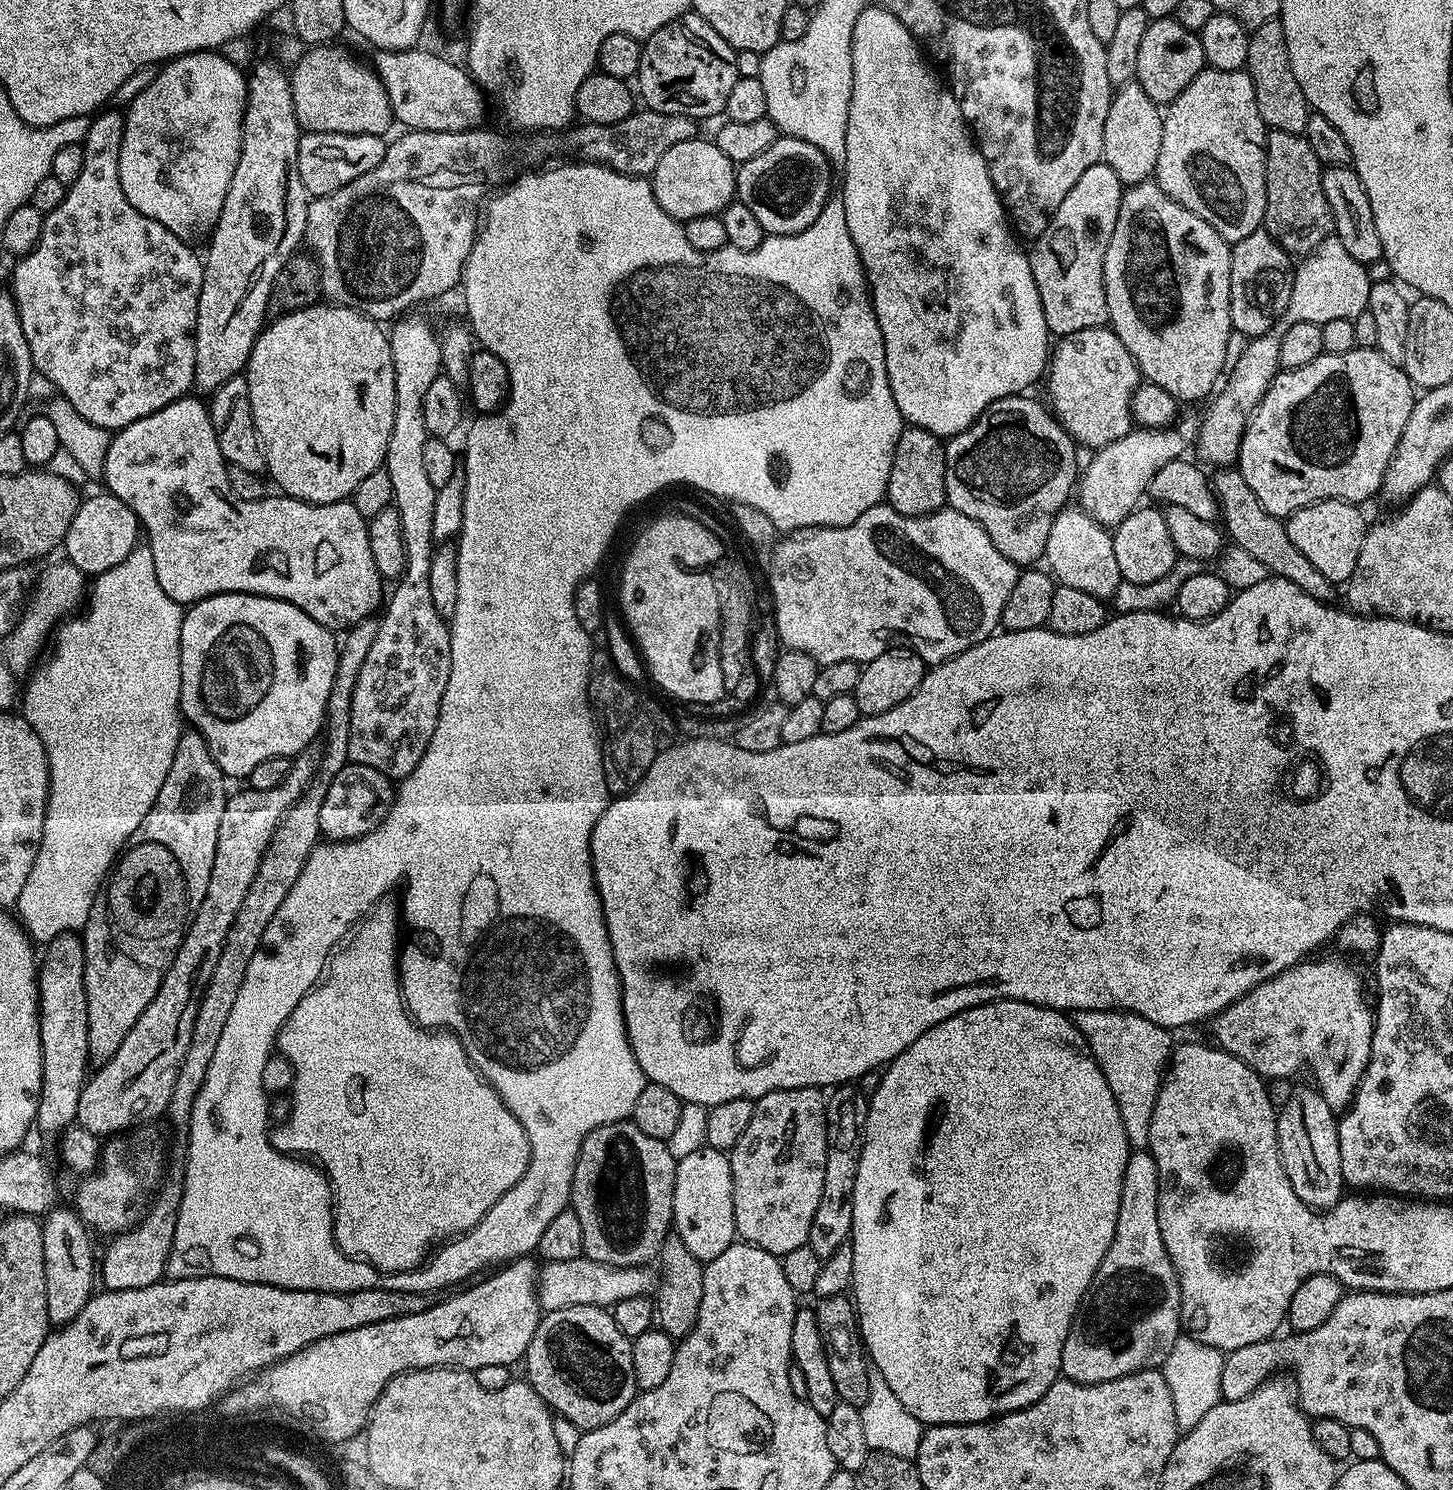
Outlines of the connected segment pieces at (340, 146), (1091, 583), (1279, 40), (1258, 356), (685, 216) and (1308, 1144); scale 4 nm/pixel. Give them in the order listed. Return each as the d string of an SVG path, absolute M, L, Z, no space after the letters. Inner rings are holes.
M305 131L298 142L298 174L309 197L329 196L334 190L346 186L346 182L354 182L354 178L362 178L362 174L374 170L387 149L384 136Z
M1083 510L1068 511L1059 512L1050 526L1050 538L1044 551L1049 564L1047 567L1060 584L1074 586L1074 590L1086 590L1086 594L1094 594L1098 599L1107 601L1122 579L1118 558L1114 558L1109 529L1090 518Z
M1279 19L1251 29L1248 38L1246 71L1248 77L1254 82L1254 90L1258 98L1258 114L1262 114L1262 122L1265 126L1274 132L1303 134L1310 109L1306 102L1306 94L1302 94L1302 86L1298 86L1298 78L1294 78L1294 70L1290 70L1286 30L1280 24Z
M1271 330L1263 336L1251 337L1242 358L1238 358L1238 366L1234 366L1232 373L1223 381L1222 387L1211 397L1212 405L1200 420L1200 433L1196 435L1194 445L1194 452L1205 460L1203 461L1205 465L1227 468L1239 461L1240 443L1248 420L1252 417L1254 409L1262 402L1276 373L1281 371L1278 358L1279 345L1280 332L1276 330Z
M697 138L670 146L670 150L662 154L662 162L658 162L652 171L650 183L654 198L658 198L658 206L662 206L666 214L683 222L723 213L725 206L733 203L736 196L736 170L737 165L726 158L726 154L722 154L711 139Z
M1297 1087L1290 1102L1279 1109L1276 1141L1280 1164L1290 1178L1290 1186L1294 1186L1294 1194L1298 1194L1298 1198L1302 1198L1302 1202L1310 1209L1327 1210L1333 1208L1346 1192L1338 1150L1338 1116L1315 1087L1307 1087Z

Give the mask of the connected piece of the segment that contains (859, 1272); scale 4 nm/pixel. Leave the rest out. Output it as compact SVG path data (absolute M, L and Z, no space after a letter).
M991 1000L989 1004L979 1004L961 1012L954 1012L950 1018L930 1026L930 1030L926 1030L922 1038L910 1042L910 1046L906 1046L906 1050L902 1050L902 1054L895 1056L879 1073L876 1086L871 1089L864 1123L864 1145L862 1154L858 1158L858 1178L854 1178L854 1222L850 1237L850 1247L854 1254L854 1274L850 1292L858 1301L856 1321L860 1323L860 1339L867 1359L886 1378L887 1385L893 1390L895 1397L902 1402L902 1406L924 1426L983 1424L995 1417L1003 1416L1006 1412L1017 1412L1038 1402L1038 1398L1042 1398L1042 1394L1050 1390L1052 1383L1061 1379L1062 1346L1066 1346L1066 1338L1070 1334L1073 1322L1076 1321L1076 1312L1088 1292L1090 1282L1094 1282L1094 1274L1098 1274L1098 1266L1102 1266L1102 1258L1106 1258L1106 1250L1110 1250L1110 1242L1114 1242L1114 1230L1118 1226L1122 1178L1126 1174L1130 1145L1126 1138L1126 1130L1122 1126L1122 1114L1118 1114L1118 1102L1114 1102L1114 1094L1110 1094L1110 1082L1106 1082L1106 1074L1102 1074L1084 1035L1076 1029L1075 1023L1069 1017L1067 1020L1064 1016L1067 1015L1063 1011L1043 1008L1041 1004L1031 1004L1021 1000Z

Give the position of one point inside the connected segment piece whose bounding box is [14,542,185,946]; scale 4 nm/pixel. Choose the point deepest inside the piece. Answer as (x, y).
(106, 705)

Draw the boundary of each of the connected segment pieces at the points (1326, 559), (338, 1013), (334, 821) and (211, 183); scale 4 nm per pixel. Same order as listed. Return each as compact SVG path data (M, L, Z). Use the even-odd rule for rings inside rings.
M1318 500L1307 504L1287 517L1284 529L1290 534L1290 542L1334 586L1343 585L1358 566L1358 554L1362 550L1366 523L1355 503L1346 500Z
M388 903L377 904L370 914L363 917L362 923L355 929L356 937L354 932L351 939L331 957L326 975L304 995L298 1006L294 1006L290 1018L284 1023L278 1037L278 1052L288 1059L292 1067L292 1113L285 1124L277 1128L275 1125L270 1132L276 1151L295 1154L300 1158L313 1156L308 1158L320 1160L319 1167L332 1189L332 1232L336 1236L336 1244L347 1256L363 1260L381 1274L410 1272L419 1268L441 1242L451 1241L472 1229L488 1213L490 1206L494 1206L494 1202L498 1202L498 1198L502 1198L502 1194L506 1194L506 1190L514 1187L522 1174L526 1174L532 1153L528 1135L518 1118L506 1107L492 1085L476 1071L476 1065L460 1041L447 1030L422 1028L408 1015L398 975L398 908Z
M349 762L342 770L338 770L338 774L334 774L326 790L320 815L320 831L332 842L358 840L370 834L373 828L377 828L388 817L393 799L393 781L370 766Z
M219 51L188 52L167 61L156 72L154 82L124 112L122 150L118 158L122 194L126 194L126 202L138 214L154 218L154 222L166 226L166 230L185 242L211 237L230 190L230 178L234 178L238 166L244 137L244 107L248 101L248 81L245 73L240 72L243 72L241 65L232 63Z

